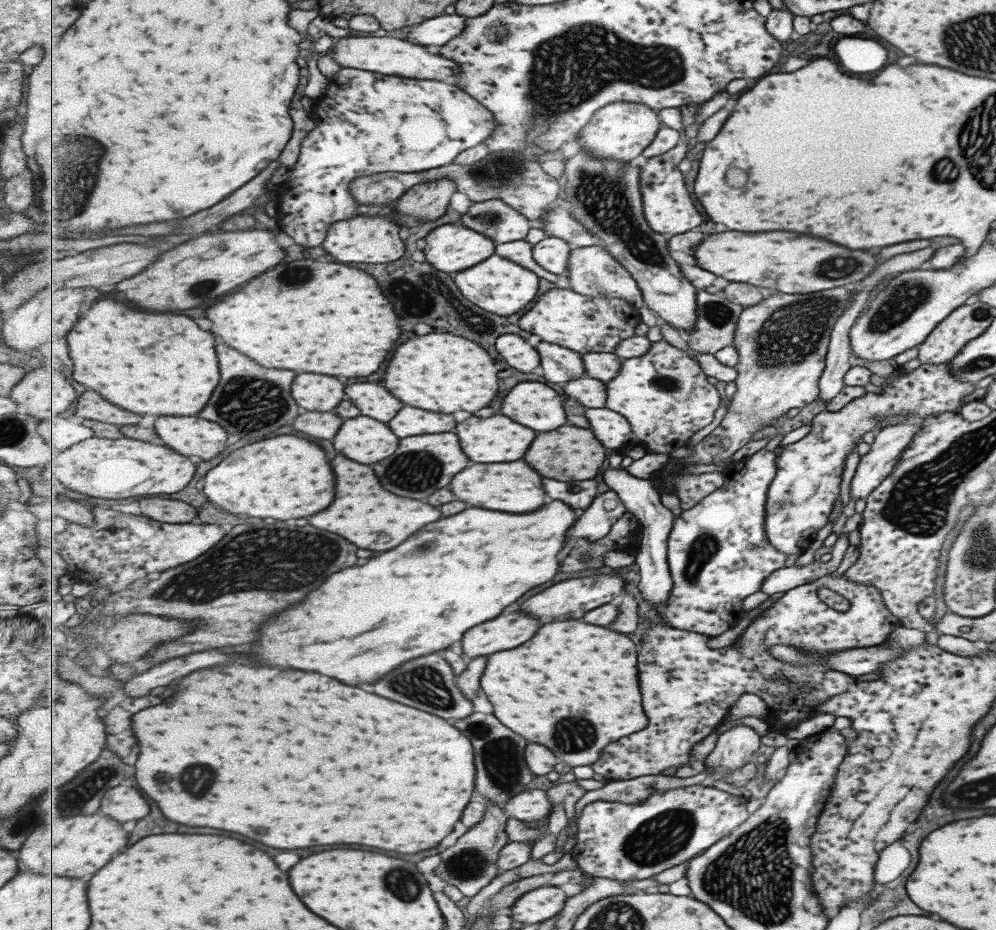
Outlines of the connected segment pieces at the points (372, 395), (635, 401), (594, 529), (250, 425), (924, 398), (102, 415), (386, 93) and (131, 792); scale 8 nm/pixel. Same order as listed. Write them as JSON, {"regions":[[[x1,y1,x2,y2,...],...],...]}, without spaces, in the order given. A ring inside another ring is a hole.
{"regions":[[[371,382,351,384,347,390,349,398,361,408,363,414,377,418,381,422,389,422,397,416,397,412,405,406,397,396,393,396,385,386]],[[665,340,654,343,645,356,624,359,619,376,607,383,607,408,629,419,635,438,649,453,671,454,677,448,686,446,699,430,715,420,721,402,723,400,719,390,709,382,709,375,705,374,699,360,693,358,687,350,677,348]],[[615,490,605,491,595,498,588,509,579,512,579,518,573,524,573,528,569,529,567,541,569,538,575,540,575,537,577,541,581,538,593,543,601,541,613,530,614,524,627,514,627,511,627,507]],[[219,344,217,354,221,358,223,380,221,386,217,386,217,394,213,394,213,402,209,402,201,418,217,422,225,426,229,434,241,434,243,438,247,438,251,432,257,432,259,440,269,438,275,428,295,422,299,416,299,406,291,396,291,386,297,376,295,370,265,368,227,344]],[[921,363,911,372,897,368,893,376,885,377,879,393,865,392,837,411,819,411,810,419,809,433,779,449,779,472,769,488,767,498,767,537,779,551,793,559,813,542,833,510,839,494,845,456,861,442,863,434,883,426,919,421,939,412,958,412,963,398,973,392,974,383,951,375,947,365],[877,420,883,421,877,424]],[[83,389,81,398,75,407,74,414,83,421,93,424,96,421,109,424,139,424,141,416,133,414,129,410,123,410,109,400,105,400,99,392]],[[341,68,331,78,329,89,325,92,325,95,319,97,318,101,314,103,316,110,313,117,316,126,301,140,298,160,291,167,291,175,287,178,285,185,280,185,273,191,277,201,273,202,270,207,271,212,276,218,279,230,293,238,295,243,311,248,323,245,333,223,351,219,351,217,359,215,359,212,356,211,358,204,350,195,351,190,349,190,349,185,351,185,351,181,375,173,423,173,431,169,443,168,445,165,451,165,465,150,485,143,485,140,493,137,498,130,495,113,489,110,488,106,483,105,480,100,475,99,471,94,462,90,458,84,451,85,445,82,438,82,437,80,416,80,415,78,379,74,377,72,370,72,369,70,358,70,358,68]],[[117,786,105,794,99,812,119,822,131,822,131,820,147,818,151,812,151,804,141,794,141,790]]]}

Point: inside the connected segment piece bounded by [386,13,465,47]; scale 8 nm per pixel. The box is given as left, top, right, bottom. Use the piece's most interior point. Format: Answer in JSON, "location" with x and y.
{"location":[437,31]}

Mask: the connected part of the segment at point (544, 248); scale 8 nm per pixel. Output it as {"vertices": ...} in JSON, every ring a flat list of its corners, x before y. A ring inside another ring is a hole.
{"vertices":[[548,236,534,244,533,256,540,265,553,274,567,272,571,250,574,248,563,238]]}

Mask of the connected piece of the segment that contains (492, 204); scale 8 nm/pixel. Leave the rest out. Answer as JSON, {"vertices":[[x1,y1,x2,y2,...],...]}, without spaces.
{"vertices":[[489,200,473,204,461,215,461,224,489,235,498,245,527,238,536,223,501,200]]}

